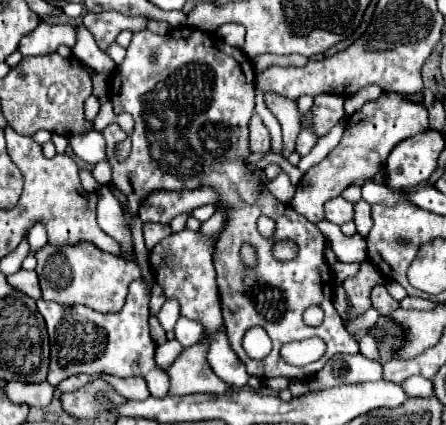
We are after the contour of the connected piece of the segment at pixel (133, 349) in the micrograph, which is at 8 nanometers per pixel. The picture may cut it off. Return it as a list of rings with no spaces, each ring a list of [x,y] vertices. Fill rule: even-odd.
[[[134,280],[126,304],[116,314],[100,314],[84,306],[60,306],[56,302],[38,300],[38,312],[46,320],[50,336],[50,372],[48,384],[58,386],[70,374],[114,374],[120,378],[142,376],[152,396],[168,396],[168,374],[156,364],[156,342],[150,334],[150,292],[144,280]]]

